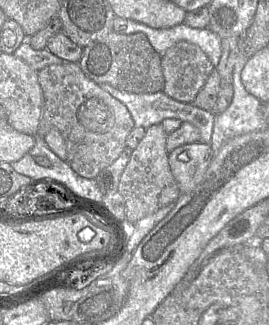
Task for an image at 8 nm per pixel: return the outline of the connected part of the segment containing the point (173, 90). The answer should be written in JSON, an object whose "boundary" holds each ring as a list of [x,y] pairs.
{"boundary":[[[180,41],[161,57],[164,75],[163,92],[173,100],[193,103],[214,66],[195,44]]]}

